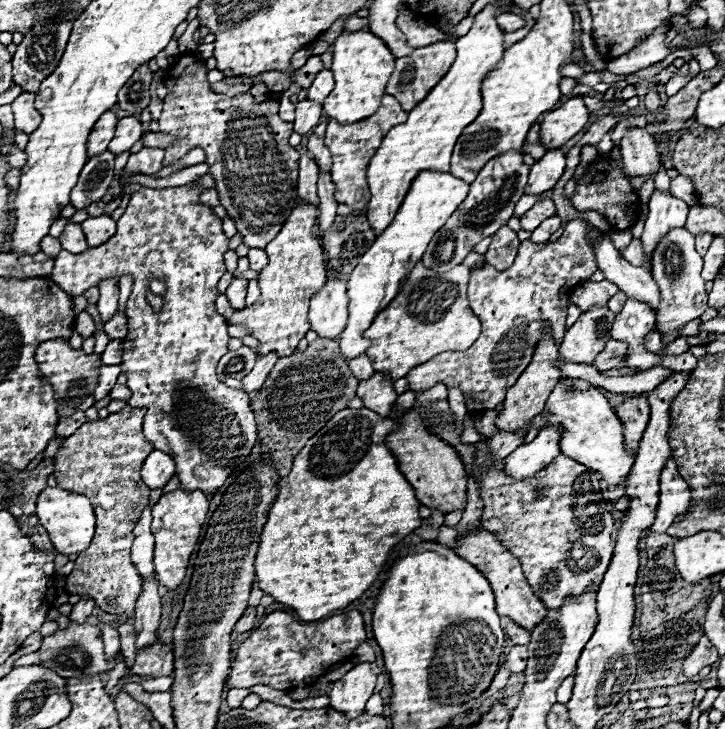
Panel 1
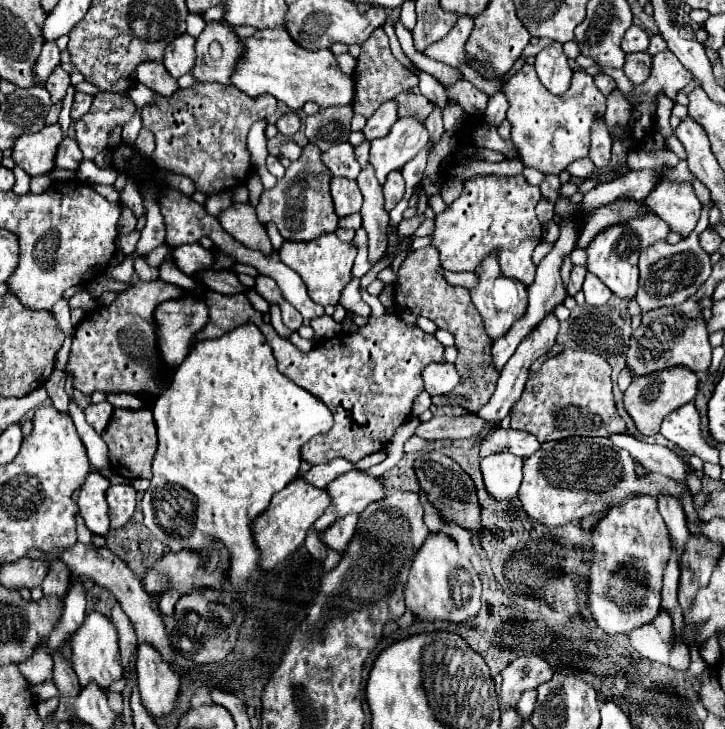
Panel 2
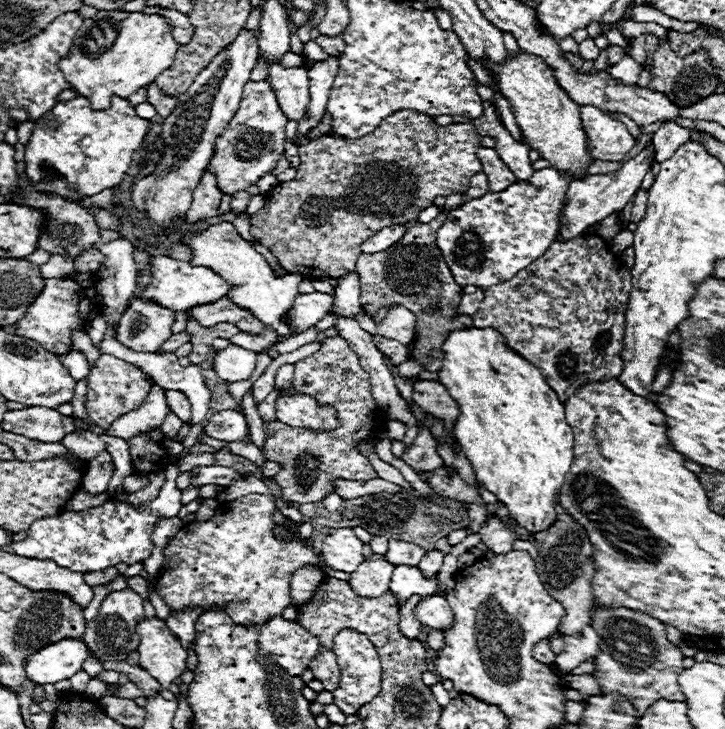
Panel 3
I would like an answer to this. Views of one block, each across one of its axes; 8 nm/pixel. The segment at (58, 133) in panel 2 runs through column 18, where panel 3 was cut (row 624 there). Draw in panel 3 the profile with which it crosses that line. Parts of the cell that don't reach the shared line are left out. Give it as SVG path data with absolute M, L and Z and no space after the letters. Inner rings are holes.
M158 616L140 620L136 632L140 638L140 666L164 688L170 686L186 670L186 650L180 638Z

